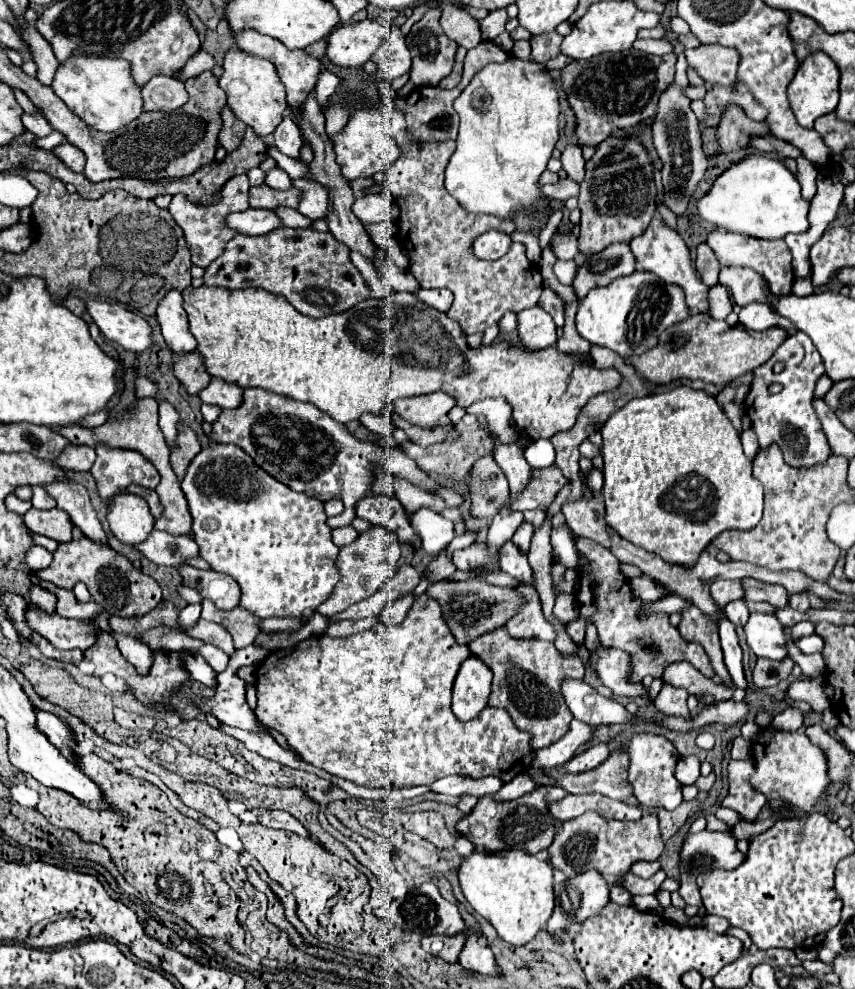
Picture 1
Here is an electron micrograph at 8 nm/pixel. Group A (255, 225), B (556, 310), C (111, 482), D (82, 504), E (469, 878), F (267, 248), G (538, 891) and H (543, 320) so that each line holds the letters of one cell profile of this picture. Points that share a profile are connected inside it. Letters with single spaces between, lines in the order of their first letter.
A
B
C
D
E G
F
H

